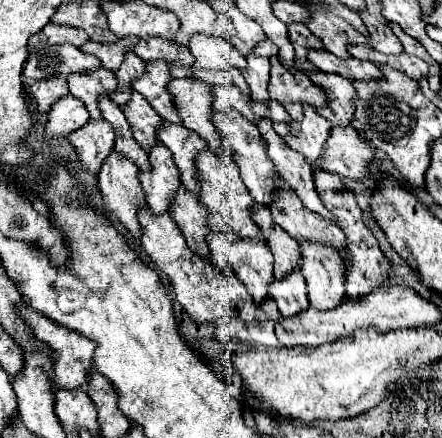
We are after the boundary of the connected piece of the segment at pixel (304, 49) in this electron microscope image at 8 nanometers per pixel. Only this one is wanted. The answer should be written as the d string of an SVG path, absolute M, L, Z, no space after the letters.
M299 23L299 25L289 25L287 29L289 29L289 39L291 39L293 47L295 47L295 59L301 65L301 69L305 71L309 67L309 59L307 59L309 49L321 51L323 43L309 31L307 25Z

